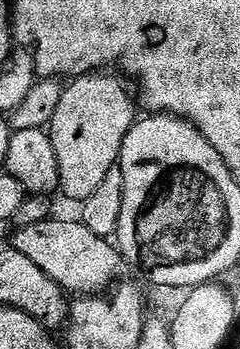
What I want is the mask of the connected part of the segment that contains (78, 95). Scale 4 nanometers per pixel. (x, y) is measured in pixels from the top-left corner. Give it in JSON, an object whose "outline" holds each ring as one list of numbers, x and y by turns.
{"outline":[[109,73,76,76,70,82,73,84,62,90,55,117,47,128,49,140,55,145,55,157,59,157,59,191,69,199,84,201,103,185,103,177,118,166,123,141,139,118,139,107,130,84,120,74,105,74]]}

